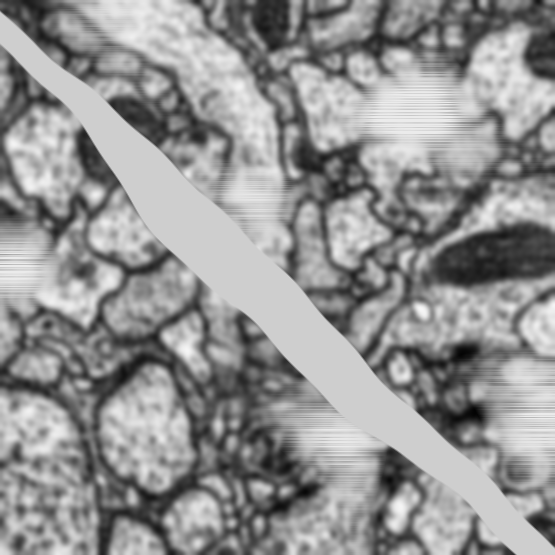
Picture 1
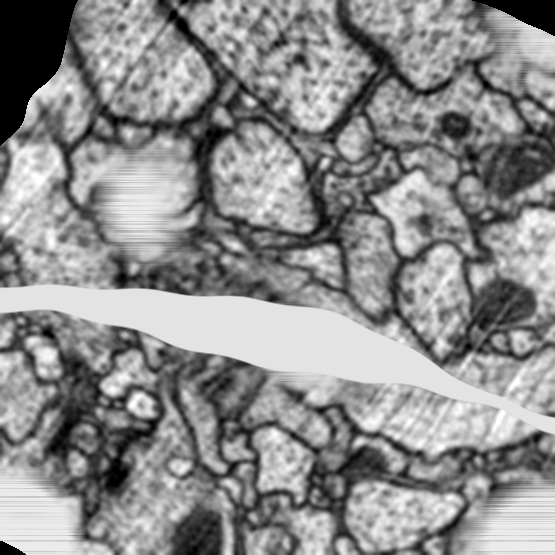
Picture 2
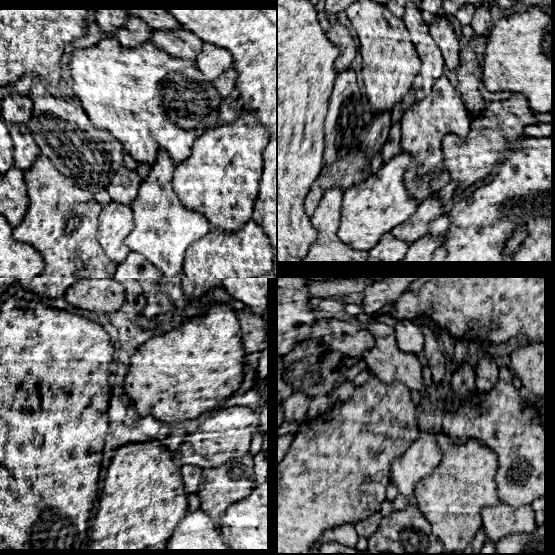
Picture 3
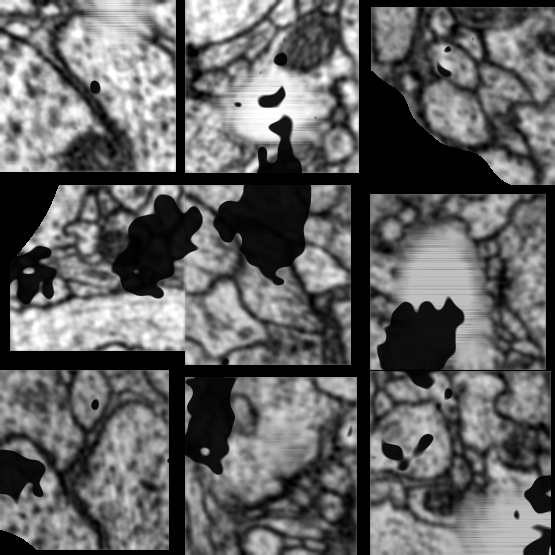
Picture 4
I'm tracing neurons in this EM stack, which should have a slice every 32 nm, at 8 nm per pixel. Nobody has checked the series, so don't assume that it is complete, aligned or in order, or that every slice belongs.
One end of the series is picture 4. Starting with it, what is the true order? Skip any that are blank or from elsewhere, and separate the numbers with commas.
4, 3, 2, 1

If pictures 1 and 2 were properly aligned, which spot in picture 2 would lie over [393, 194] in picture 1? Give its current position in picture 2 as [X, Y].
[288, 520]

